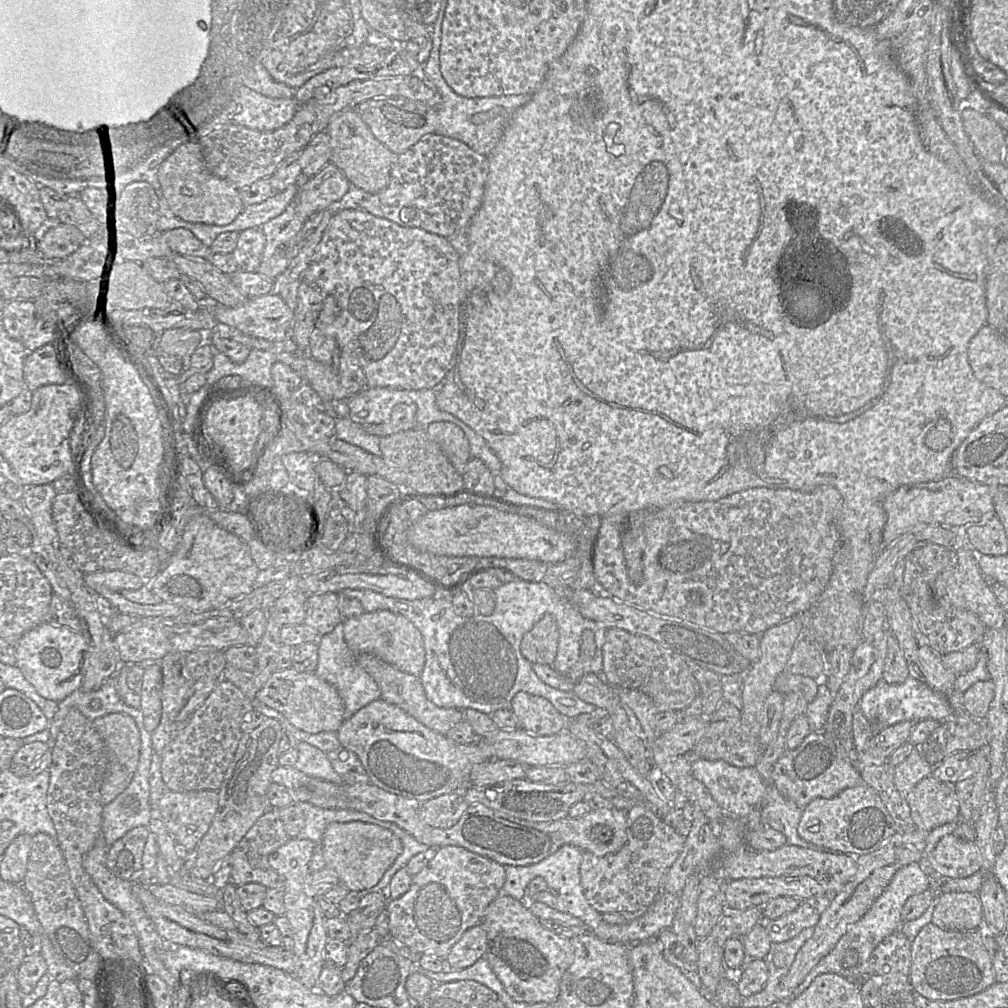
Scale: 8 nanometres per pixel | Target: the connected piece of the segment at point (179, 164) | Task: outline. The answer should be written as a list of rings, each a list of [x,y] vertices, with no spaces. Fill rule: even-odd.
[[[198,141],[183,144],[170,154],[159,167],[158,181],[173,214],[190,223],[227,225],[234,221],[245,207],[239,189],[207,169]]]

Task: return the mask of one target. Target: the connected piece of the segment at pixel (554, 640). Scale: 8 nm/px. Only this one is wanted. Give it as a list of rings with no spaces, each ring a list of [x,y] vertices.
[[[546,614],[524,635],[520,650],[531,664],[550,665],[557,655],[558,642],[556,620],[553,615]]]

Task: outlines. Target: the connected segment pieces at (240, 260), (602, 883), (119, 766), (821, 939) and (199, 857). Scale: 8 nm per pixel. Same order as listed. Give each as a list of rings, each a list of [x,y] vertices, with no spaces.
[[[250,228],[239,233],[232,252],[238,271],[257,272],[265,249],[266,238],[262,228]]]
[[[633,805],[626,813],[627,840],[616,853],[596,856],[584,851],[581,886],[589,904],[599,913],[645,911],[663,891],[669,869],[683,850],[686,836],[678,833],[652,810]]]
[[[110,713],[96,718],[93,726],[103,739],[108,753],[108,769],[100,788],[103,805],[111,803],[131,783],[140,758],[140,731],[135,720],[125,713]]]
[[[919,828],[910,833],[895,833],[876,851],[855,858],[857,871],[854,877],[839,893],[831,896],[830,904],[821,914],[812,937],[797,952],[788,973],[782,978],[784,987],[793,990],[803,982],[818,962],[833,950],[847,930],[869,910],[900,868],[912,862],[921,862],[926,858],[925,847],[928,834],[928,831]]]
[[[266,717],[257,728],[243,733],[218,791],[218,810],[208,831],[193,851],[193,864],[189,874],[211,879],[219,863],[233,851],[257,819],[272,808],[267,792],[272,783],[271,774],[279,766],[278,746],[282,732],[283,727],[278,720]]]

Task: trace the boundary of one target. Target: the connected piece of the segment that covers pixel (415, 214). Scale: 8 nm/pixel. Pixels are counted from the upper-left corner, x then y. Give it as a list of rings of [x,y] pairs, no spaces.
[[[431,133],[397,156],[387,187],[375,194],[367,193],[359,208],[401,226],[421,228],[447,238],[459,232],[466,232],[482,203],[487,175],[487,156],[479,154],[460,140]]]

